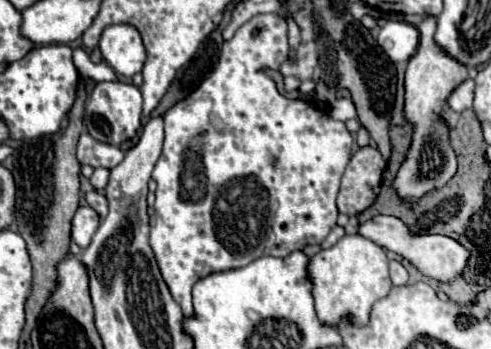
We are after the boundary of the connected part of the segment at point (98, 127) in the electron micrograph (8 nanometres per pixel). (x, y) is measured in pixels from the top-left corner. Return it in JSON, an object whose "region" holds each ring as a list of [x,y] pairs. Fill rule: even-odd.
{"region":[[[104,81],[104,83],[96,83],[92,95],[86,101],[84,125],[94,139],[102,143],[120,145],[122,141],[136,135],[140,127],[140,111],[142,111],[142,93],[134,83]]]}

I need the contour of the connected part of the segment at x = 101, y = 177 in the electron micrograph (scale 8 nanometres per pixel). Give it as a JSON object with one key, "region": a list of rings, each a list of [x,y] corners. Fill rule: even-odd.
{"region":[[[104,167],[94,169],[94,175],[90,177],[90,183],[94,185],[94,189],[104,191],[104,187],[106,187],[106,183],[108,183],[108,175],[110,175],[110,171],[108,171],[108,169],[104,169]]]}

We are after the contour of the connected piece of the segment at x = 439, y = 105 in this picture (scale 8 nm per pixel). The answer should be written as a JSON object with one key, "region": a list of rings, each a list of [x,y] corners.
{"region":[[[426,17],[420,25],[420,43],[414,57],[408,61],[406,79],[404,79],[404,119],[412,125],[412,141],[406,153],[404,163],[398,169],[396,179],[392,181],[394,191],[400,199],[414,203],[420,201],[426,193],[444,187],[456,175],[456,153],[450,145],[450,127],[444,121],[444,107],[450,93],[468,79],[466,67],[454,63],[448,55],[442,55],[438,47],[434,47],[434,31],[436,19]]]}

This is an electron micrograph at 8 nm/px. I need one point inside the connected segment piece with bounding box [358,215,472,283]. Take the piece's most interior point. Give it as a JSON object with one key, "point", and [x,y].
{"point":[440,257]}

